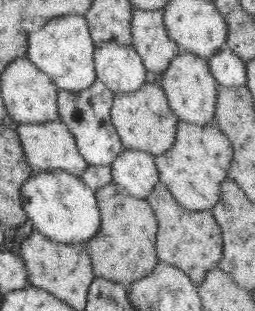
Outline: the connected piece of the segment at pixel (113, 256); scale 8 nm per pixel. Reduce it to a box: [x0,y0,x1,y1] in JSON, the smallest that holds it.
[85,182,158,286]

